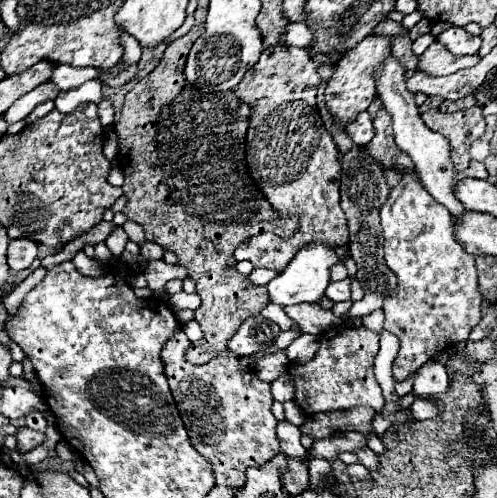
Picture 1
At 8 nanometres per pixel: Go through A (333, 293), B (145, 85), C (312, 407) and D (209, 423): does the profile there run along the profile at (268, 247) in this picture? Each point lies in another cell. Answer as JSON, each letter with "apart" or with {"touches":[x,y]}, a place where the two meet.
{"A":"apart","B":{"touches":[260,188]},"C":"apart","D":"apart"}

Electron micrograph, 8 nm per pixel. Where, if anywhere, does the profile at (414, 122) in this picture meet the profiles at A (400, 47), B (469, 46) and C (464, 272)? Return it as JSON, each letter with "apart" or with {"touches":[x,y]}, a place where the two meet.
{"A":{"touches":[399,61]},"B":"apart","C":{"touches":[432,195]}}

